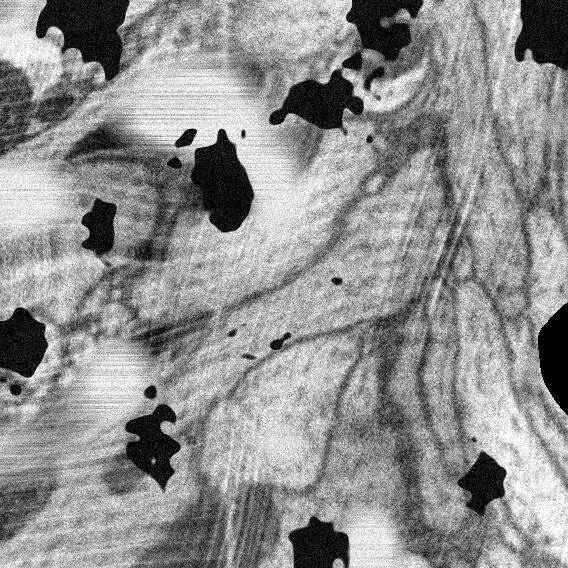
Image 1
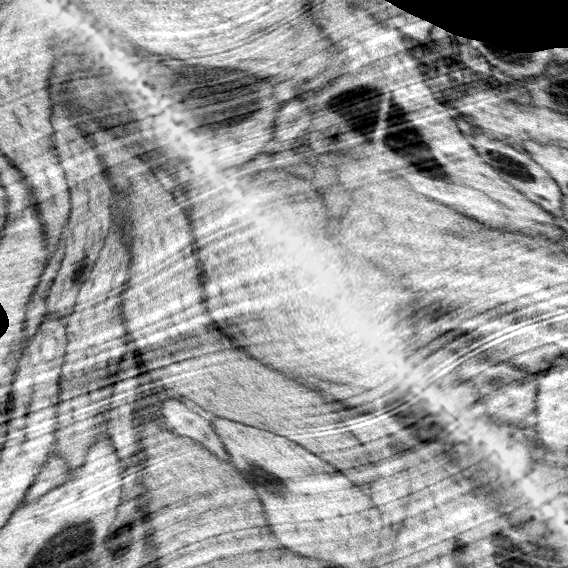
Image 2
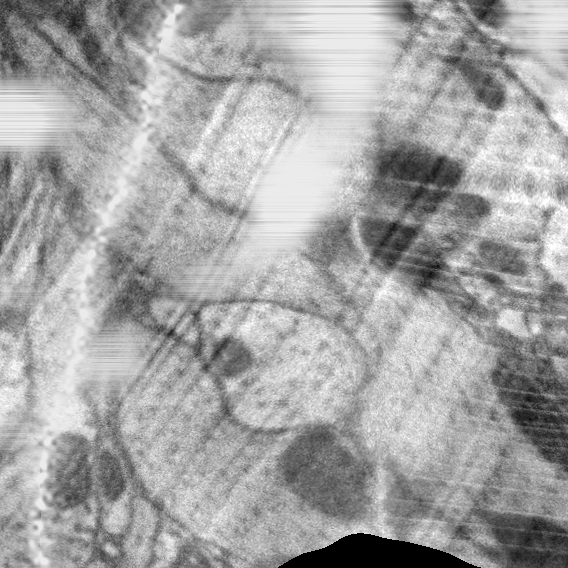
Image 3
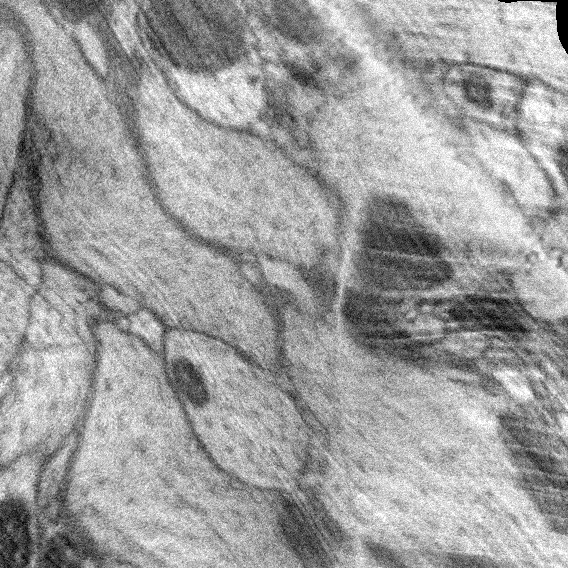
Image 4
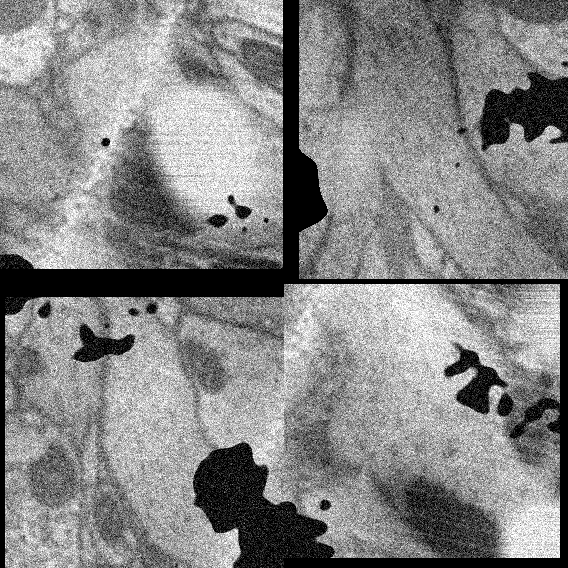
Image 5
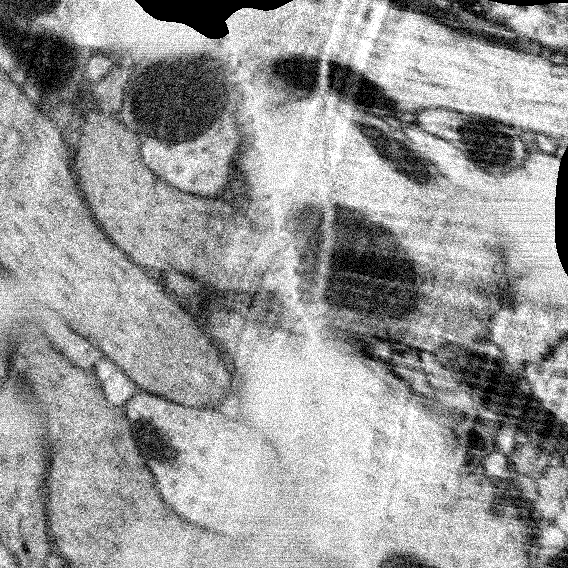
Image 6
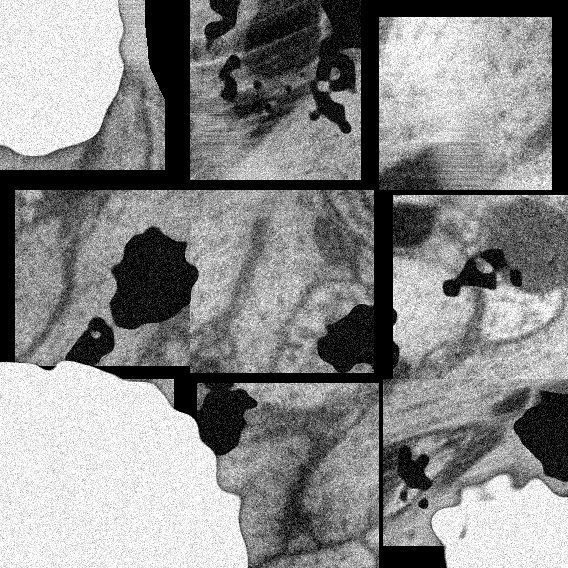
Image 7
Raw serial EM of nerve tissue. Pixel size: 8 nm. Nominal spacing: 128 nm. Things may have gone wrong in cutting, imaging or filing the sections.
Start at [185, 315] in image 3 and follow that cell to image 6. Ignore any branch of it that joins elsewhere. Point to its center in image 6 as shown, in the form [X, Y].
[119, 388]

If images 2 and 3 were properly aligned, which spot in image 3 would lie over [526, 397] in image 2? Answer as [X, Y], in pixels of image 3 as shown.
[528, 262]

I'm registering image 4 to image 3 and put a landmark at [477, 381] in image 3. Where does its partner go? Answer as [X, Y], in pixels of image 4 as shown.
[474, 443]

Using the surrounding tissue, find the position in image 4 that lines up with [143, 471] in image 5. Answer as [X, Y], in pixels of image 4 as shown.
[115, 516]

